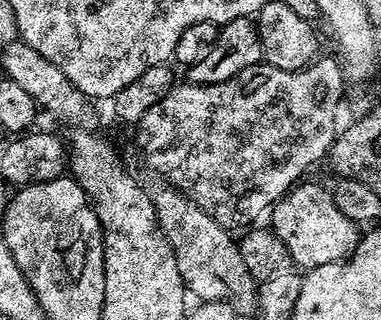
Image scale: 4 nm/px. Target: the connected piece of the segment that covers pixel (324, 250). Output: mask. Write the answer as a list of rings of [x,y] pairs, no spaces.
[[[307,182],[292,186],[289,192],[275,201],[270,210],[270,229],[278,236],[278,240],[282,240],[282,244],[286,244],[286,252],[290,252],[293,263],[310,271],[322,264],[334,264],[349,258],[356,251],[362,230],[357,223],[346,220],[346,216],[338,212],[327,189]]]

